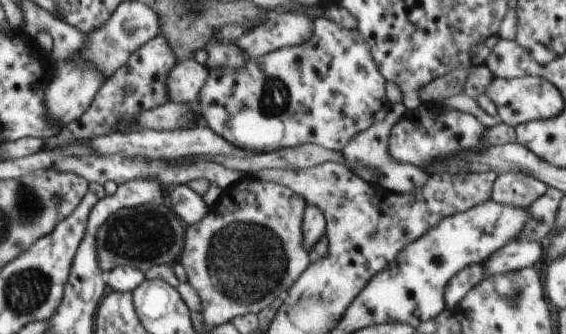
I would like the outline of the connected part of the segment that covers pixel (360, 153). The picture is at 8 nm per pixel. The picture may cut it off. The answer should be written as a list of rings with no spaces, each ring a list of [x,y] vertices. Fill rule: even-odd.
[[[403,102],[399,104],[388,104],[388,113],[383,121],[373,123],[367,130],[356,134],[339,153],[344,160],[351,166],[363,169],[370,169],[376,173],[378,182],[383,189],[390,190],[394,193],[413,192],[416,188],[423,186],[430,177],[425,170],[421,170],[417,165],[404,162],[397,162],[392,159],[388,140],[390,137],[391,127],[404,115],[406,106]]]

